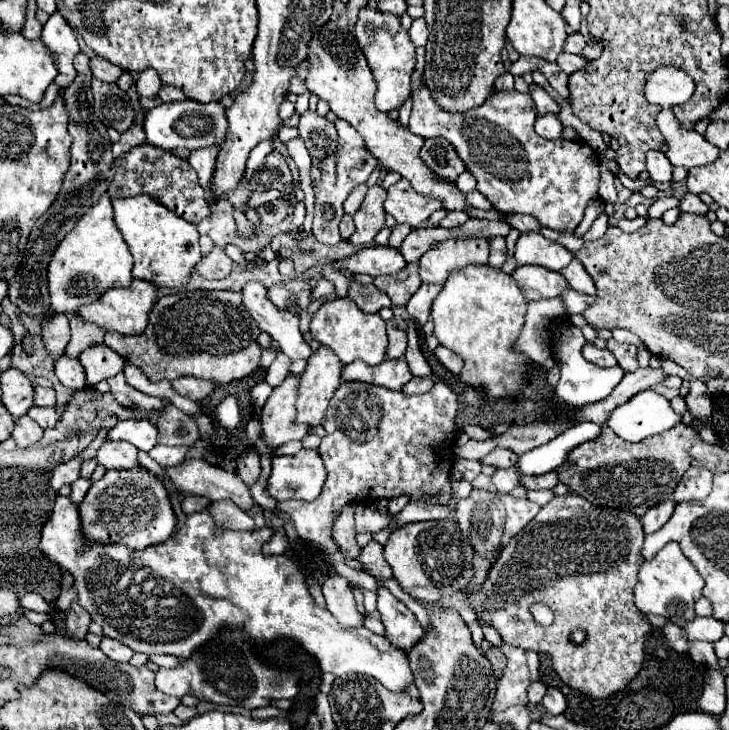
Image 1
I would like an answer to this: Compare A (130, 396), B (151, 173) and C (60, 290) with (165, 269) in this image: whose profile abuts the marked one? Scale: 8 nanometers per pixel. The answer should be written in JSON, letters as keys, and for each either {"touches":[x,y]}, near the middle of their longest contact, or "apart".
{"A":"apart","B":{"touches":[158,202]},"C":{"touches":[123,238]}}

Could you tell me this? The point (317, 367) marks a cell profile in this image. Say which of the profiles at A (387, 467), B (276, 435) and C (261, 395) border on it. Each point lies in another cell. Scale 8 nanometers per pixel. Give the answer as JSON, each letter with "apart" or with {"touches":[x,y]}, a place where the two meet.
{"A":{"touches":[329,403]},"B":{"touches":[296,401]},"C":"apart"}

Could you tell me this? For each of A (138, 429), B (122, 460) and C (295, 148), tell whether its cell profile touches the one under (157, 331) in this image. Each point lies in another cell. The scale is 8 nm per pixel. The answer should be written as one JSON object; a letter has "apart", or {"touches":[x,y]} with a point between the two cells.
{"A":"apart","B":"apart","C":"apart"}

